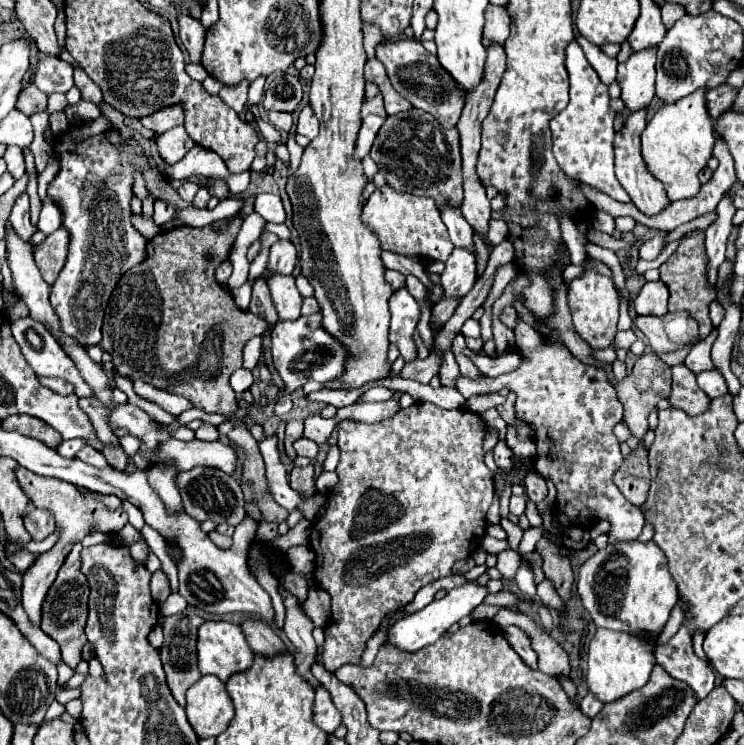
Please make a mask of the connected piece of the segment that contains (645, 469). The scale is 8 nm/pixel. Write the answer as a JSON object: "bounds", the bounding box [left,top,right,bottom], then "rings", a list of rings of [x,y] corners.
{"bounds":[613,442,649,506],"rings":[[[639,442],[637,450],[631,452],[631,456],[623,462],[621,470],[613,476],[613,482],[621,490],[621,494],[635,506],[643,506],[649,492],[649,462],[647,462],[647,450]]]}

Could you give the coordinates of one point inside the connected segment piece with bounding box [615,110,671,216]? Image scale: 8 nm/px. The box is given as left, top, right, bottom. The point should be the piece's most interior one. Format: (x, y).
(646, 193)

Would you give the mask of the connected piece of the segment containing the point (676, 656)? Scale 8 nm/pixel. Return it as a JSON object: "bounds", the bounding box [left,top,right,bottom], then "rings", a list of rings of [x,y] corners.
{"bounds":[655,626,715,702],"rings":[[[681,626],[667,644],[655,648],[655,664],[661,666],[671,678],[685,682],[693,690],[697,702],[715,688],[715,672],[707,660],[693,652],[691,632],[687,626]]]}

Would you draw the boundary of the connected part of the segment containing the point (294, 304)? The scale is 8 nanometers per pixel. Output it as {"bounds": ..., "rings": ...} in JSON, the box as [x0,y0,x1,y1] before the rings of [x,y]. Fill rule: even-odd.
{"bounds":[269,276,303,320],"rings":[[[273,276],[269,278],[269,290],[273,296],[273,302],[279,312],[279,320],[297,320],[301,314],[301,302],[303,298],[299,296],[299,290],[295,286],[293,276]]]}

